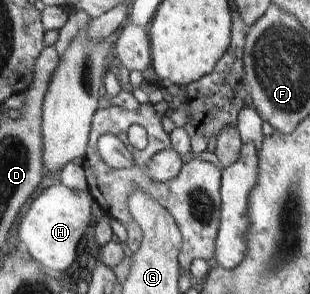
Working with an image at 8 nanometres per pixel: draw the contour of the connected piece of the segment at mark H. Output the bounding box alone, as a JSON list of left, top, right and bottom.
[18,183,95,272]

